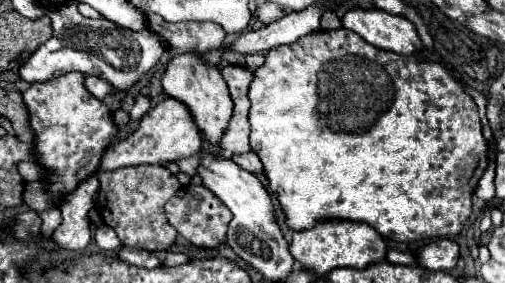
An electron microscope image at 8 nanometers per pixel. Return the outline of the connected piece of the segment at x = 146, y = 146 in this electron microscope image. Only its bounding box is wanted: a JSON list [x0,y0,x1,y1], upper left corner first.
[98,98,202,172]

